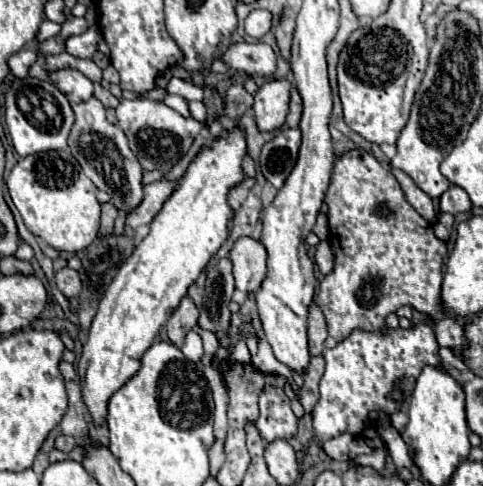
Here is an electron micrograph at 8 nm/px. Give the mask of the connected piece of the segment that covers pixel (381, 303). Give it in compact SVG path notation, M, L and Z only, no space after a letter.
M348 150L336 158L332 168L330 186L326 190L324 202L328 206L328 226L330 226L330 244L336 256L336 264L332 272L322 280L320 294L316 302L320 304L326 324L328 338L326 348L334 348L338 342L348 338L354 330L364 332L382 332L386 334L386 316L396 312L400 306L410 306L418 312L430 316L434 324L434 334L440 346L458 348L460 352L466 348L466 338L462 334L462 326L456 318L448 316L444 310L440 292L442 292L442 266L446 256L446 242L434 236L432 224L426 222L406 200L404 190L394 178L392 170L382 166L370 152L366 150Z

